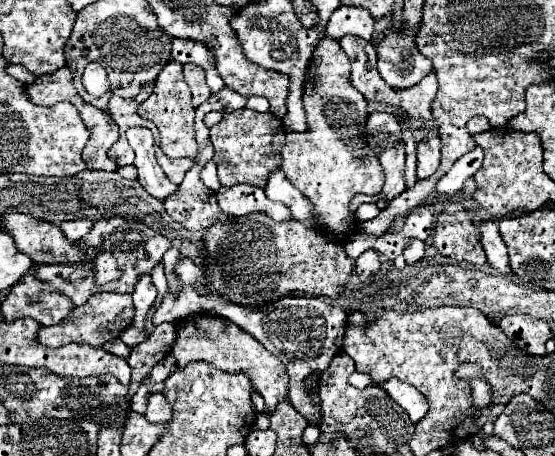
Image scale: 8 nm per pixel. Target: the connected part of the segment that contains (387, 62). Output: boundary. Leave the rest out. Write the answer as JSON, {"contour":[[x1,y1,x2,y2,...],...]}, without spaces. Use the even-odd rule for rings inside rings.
{"contour":[[402,22,390,28,382,40,376,42,378,72,392,88,404,90,418,84,432,72,432,64,416,48,416,36,398,36]]}

